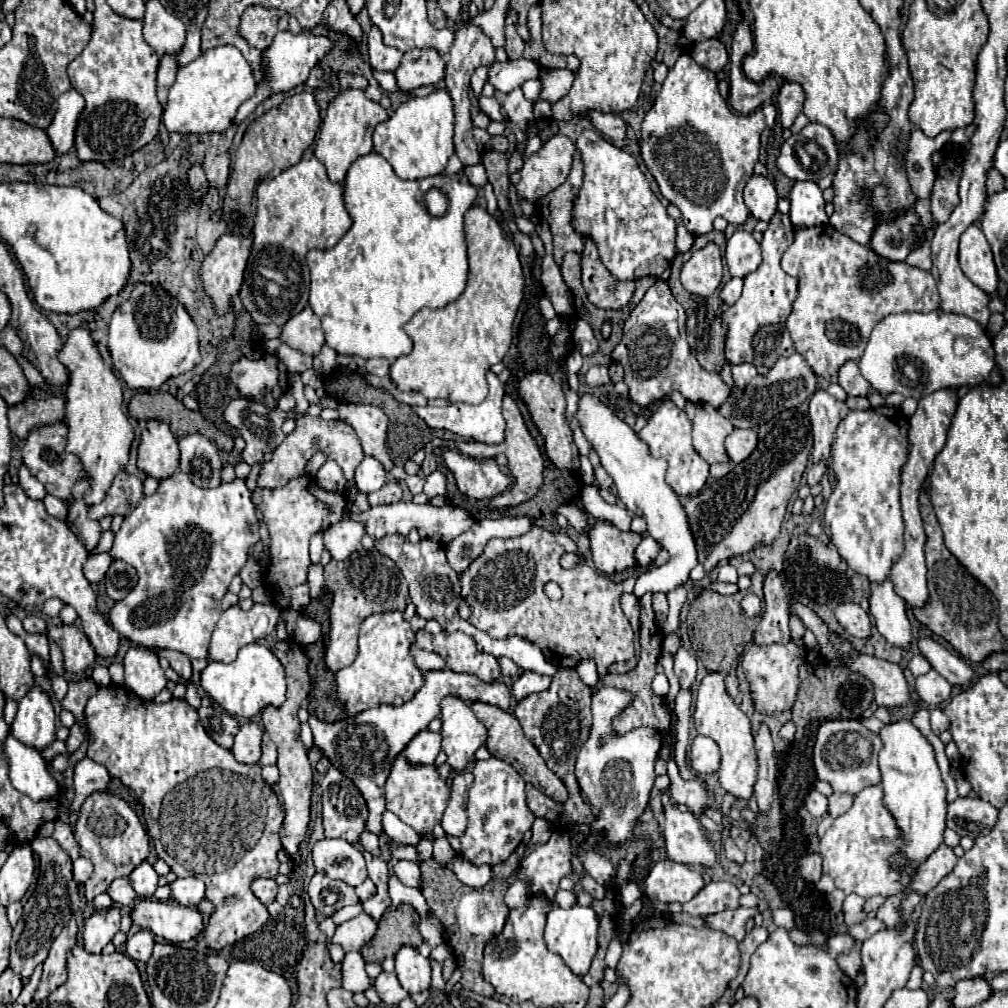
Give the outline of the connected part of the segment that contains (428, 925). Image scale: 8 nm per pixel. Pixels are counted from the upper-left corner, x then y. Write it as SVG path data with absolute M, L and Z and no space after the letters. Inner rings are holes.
M426 917L420 921L420 933L430 947L444 943L444 929L436 917Z

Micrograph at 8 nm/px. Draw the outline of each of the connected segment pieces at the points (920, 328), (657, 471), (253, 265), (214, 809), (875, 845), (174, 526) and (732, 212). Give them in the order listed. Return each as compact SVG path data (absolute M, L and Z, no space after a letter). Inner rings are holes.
M932 311L932 313L898 313L884 317L872 331L864 355L860 357L860 373L882 395L902 393L920 399L946 387L976 387L980 383L1000 383L994 363L994 349L980 325L964 315Z
M594 395L580 397L580 407L578 407L576 419L582 425L582 431L588 439L588 443L598 451L602 467L614 479L618 499L626 505L626 509L630 509L634 515L638 515L646 521L648 535L652 539L656 539L670 553L670 559L666 565L644 573L636 581L634 595L642 597L648 591L650 593L656 593L656 591L668 593L678 583L686 583L690 571L696 567L696 545L694 545L694 535L690 533L686 511L684 511L678 495L664 481L666 461L650 457L646 443L640 441L636 437L636 433L620 417L614 415L614 409L608 403L600 401Z
M304 155L300 163L288 167L274 179L264 179L258 183L258 213L256 213L256 225L254 225L254 243L252 243L252 253L248 259L248 267L244 271L244 283L240 289L240 301L244 309L252 315L252 319L262 325L262 323L276 323L284 325L290 317L300 313L304 307L308 307L308 265L306 265L306 253L310 249L330 249L334 247L342 235L350 229L352 219L344 207L344 189L338 183L332 183L326 175L324 165L312 155ZM284 277L284 287L278 297L268 297L264 291L266 281L276 281Z
M108 685L108 687L100 687L98 693L94 697L90 697L88 705L86 705L86 725L88 725L88 733L90 733L90 743L88 743L88 757L100 765L104 765L112 777L118 777L126 787L134 789L136 797L140 799L142 807L144 807L144 819L146 819L146 827L148 827L148 835L154 839L154 847L156 847L156 855L160 859L164 859L170 869L176 873L176 877L188 877L188 875L194 875L198 879L202 879L206 883L206 899L210 899L214 905L216 905L216 911L214 915L208 919L206 927L204 927L204 941L210 949L222 949L226 945L232 945L236 941L242 941L244 937L256 933L266 921L268 921L268 911L266 907L254 897L252 889L250 889L250 883L254 877L278 877L278 851L282 849L282 843L280 843L280 837L278 837L278 831L282 827L282 821L284 821L284 811L278 803L278 797L274 793L274 789L262 779L260 775L260 765L254 763L254 765L244 765L244 763L238 763L234 759L234 755L228 751L228 749L222 749L218 743L214 743L208 733L204 731L202 723L198 721L198 713L194 707L190 707L184 699L172 699L168 703L154 703L154 701L144 701L140 697L136 697L132 691L128 691L126 687L120 687L120 685Z
M866 787L856 797L852 807L834 819L832 827L826 831L826 835L820 841L820 855L822 855L822 869L826 875L830 875L838 889L842 889L846 895L856 893L864 899L870 899L872 895L896 895L900 893L906 883L898 883L900 875L890 865L890 855L896 853L902 845L900 829L892 817L892 813L886 809L882 801L882 787Z
M176 471L160 481L154 495L144 497L138 503L124 519L110 549L112 559L132 563L138 571L138 585L108 613L112 627L122 637L144 647L174 649L186 653L190 659L208 657L212 629L222 615L220 601L228 591L232 577L244 567L250 547L260 541L260 523L250 495L246 479L236 477L232 483L222 483L216 489L202 489L194 485L186 473Z
M688 53L680 55L676 65L668 71L668 77L662 83L662 89L656 95L652 109L646 113L642 121L640 155L644 159L644 165L656 179L660 193L680 209L682 221L692 235L710 233L712 221L716 217L724 217L734 227L744 225L750 211L744 205L742 189L752 175L754 163L758 161L760 133L774 126L777 114L775 104L758 108L750 115L738 115L730 111L730 107L718 91L716 75L710 69L702 69Z

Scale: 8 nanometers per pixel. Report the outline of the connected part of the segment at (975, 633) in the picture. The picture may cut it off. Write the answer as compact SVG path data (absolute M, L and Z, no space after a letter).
M924 489L920 491L920 513L926 527L926 565L930 601L926 603L926 607L914 609L914 615L932 633L944 637L968 663L982 663L988 655L1004 651L1006 645L1006 639L998 629L998 601L946 549L942 541L942 529L934 515L934 507Z

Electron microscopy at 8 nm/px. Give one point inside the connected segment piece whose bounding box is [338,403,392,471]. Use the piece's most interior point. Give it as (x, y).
(369, 421)

